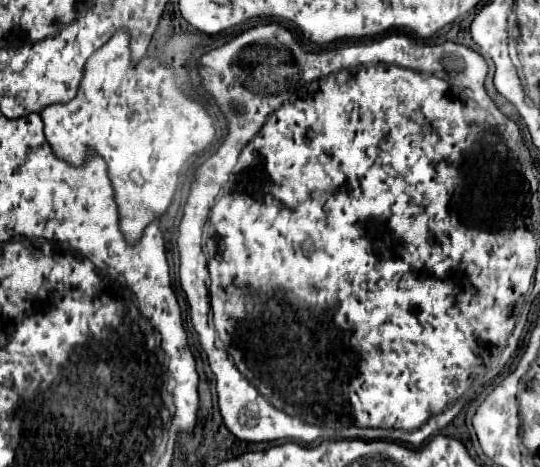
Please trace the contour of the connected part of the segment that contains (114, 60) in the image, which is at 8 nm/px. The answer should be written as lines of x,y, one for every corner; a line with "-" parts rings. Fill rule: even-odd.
118,31
88,59
76,97
62,105
50,105
42,109
40,115
44,121
44,135
60,159
72,165
82,165
90,151
102,155
108,165
108,177
116,195
122,233
130,243
136,243
142,235
142,229
168,209
178,187
180,167
184,167
192,155
204,151
214,141
216,129
202,103
182,95
174,81
174,73
168,67
156,63
154,57
144,57
138,65
132,65
128,45
128,35
-
114,77
118,77
118,83
106,85
106,81
112,81

